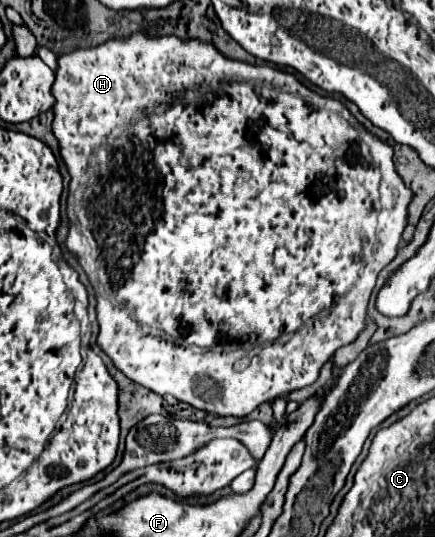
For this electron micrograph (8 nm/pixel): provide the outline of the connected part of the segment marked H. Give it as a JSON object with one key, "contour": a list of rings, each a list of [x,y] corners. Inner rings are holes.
{"contour":[[[132,34],[130,38],[110,40],[96,48],[72,50],[68,54],[62,54],[58,58],[56,82],[52,86],[52,94],[54,94],[52,128],[54,128],[54,136],[60,142],[60,154],[72,176],[70,190],[80,188],[80,180],[88,168],[86,180],[82,180],[82,192],[84,192],[82,210],[78,212],[82,234],[88,238],[88,252],[80,254],[82,256],[80,262],[98,298],[98,306],[96,306],[98,322],[100,322],[98,346],[110,356],[114,366],[122,370],[132,382],[156,394],[170,394],[210,414],[242,418],[262,402],[276,400],[282,394],[312,384],[318,378],[322,364],[330,360],[340,346],[352,342],[358,336],[358,332],[364,330],[368,298],[376,284],[378,272],[396,256],[400,232],[406,226],[406,206],[412,199],[412,191],[398,178],[393,161],[393,147],[386,142],[380,142],[376,136],[364,130],[340,102],[310,92],[292,74],[280,72],[270,66],[250,66],[246,62],[224,58],[216,48],[212,48],[212,44],[204,44],[198,40],[184,42],[178,40],[176,36],[150,38],[146,34]],[[188,90],[198,90],[198,94],[200,90],[202,92],[206,90],[204,92],[206,98],[190,98],[186,94]],[[108,136],[110,136],[110,144],[100,148]],[[226,342],[238,342],[238,344],[234,348],[214,348],[214,346],[224,346]]]}

